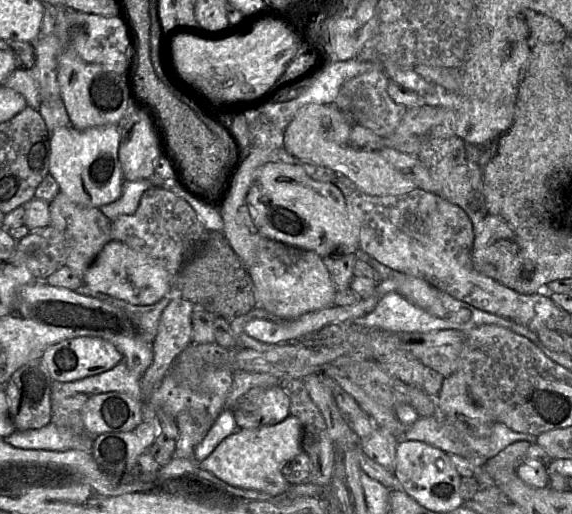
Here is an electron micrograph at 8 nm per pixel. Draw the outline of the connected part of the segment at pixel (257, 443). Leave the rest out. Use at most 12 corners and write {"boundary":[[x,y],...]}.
{"boundary":[[302,423],[237,429],[199,467],[279,496],[303,450]]}

